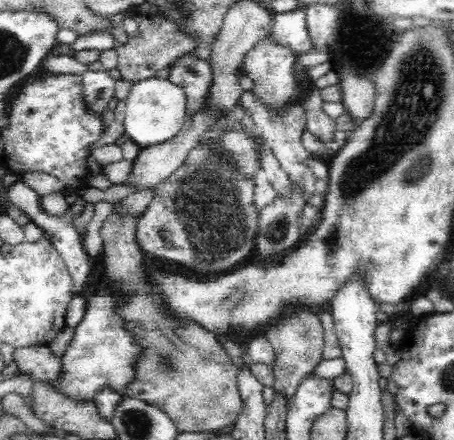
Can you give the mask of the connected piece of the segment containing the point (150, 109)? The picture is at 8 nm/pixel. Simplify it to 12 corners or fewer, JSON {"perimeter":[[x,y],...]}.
{"perimeter":[[167,78],[132,83],[123,134],[141,148],[171,140],[186,92]]}

